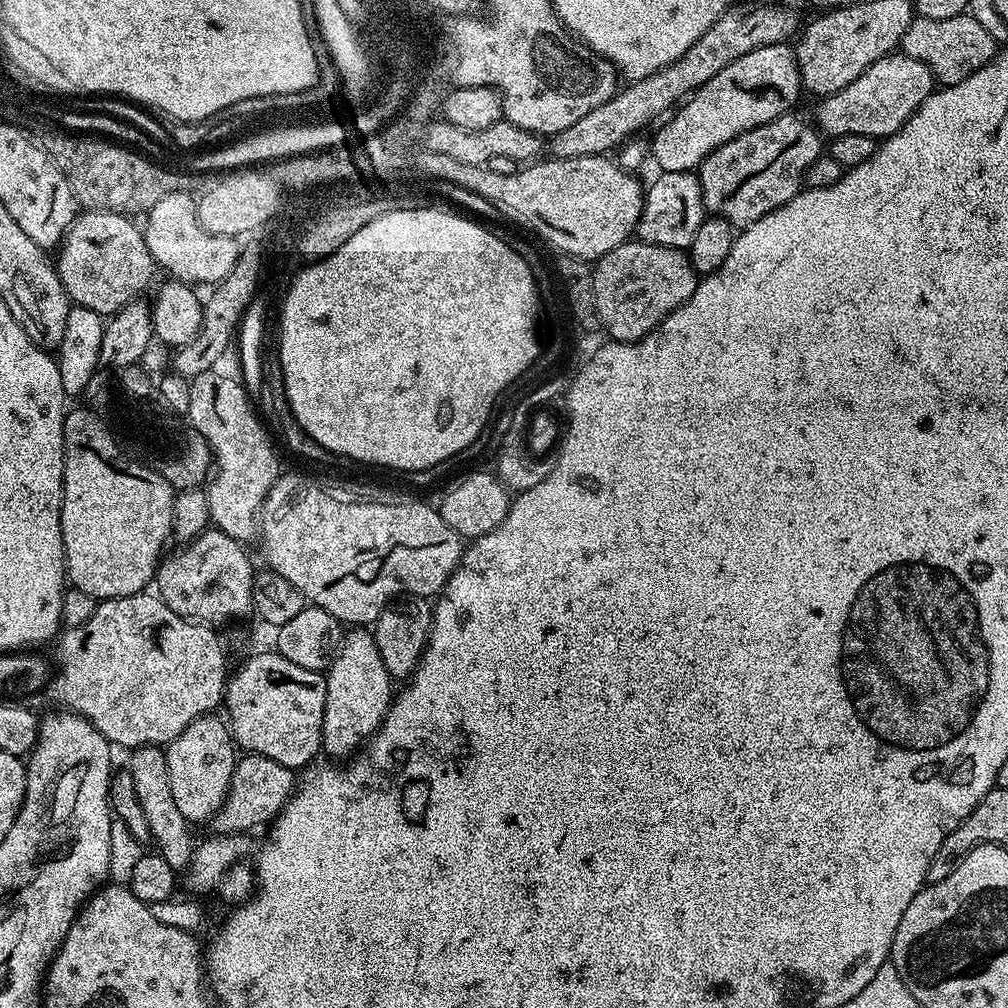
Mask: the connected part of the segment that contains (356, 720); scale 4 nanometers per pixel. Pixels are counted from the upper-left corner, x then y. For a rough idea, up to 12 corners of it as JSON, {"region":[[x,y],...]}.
{"region":[[352,630],[326,669],[320,746],[351,758],[380,731],[394,677]]}

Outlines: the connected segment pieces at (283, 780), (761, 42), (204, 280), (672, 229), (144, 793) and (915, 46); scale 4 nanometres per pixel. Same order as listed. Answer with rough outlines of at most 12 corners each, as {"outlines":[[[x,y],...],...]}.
{"outlines":[[[241,755],[210,821],[230,836],[267,825],[288,805],[293,769]],[[792,8],[724,12],[682,58],[550,140],[558,160],[619,149],[750,50],[791,41]],[[189,193],[158,198],[142,231],[181,284],[215,286],[242,249],[207,232]],[[695,171],[647,185],[635,235],[687,250],[706,219]],[[138,748],[130,771],[158,854],[187,869],[194,839],[165,749]],[[971,14],[916,16],[899,51],[941,85],[990,63],[998,42]]]}

